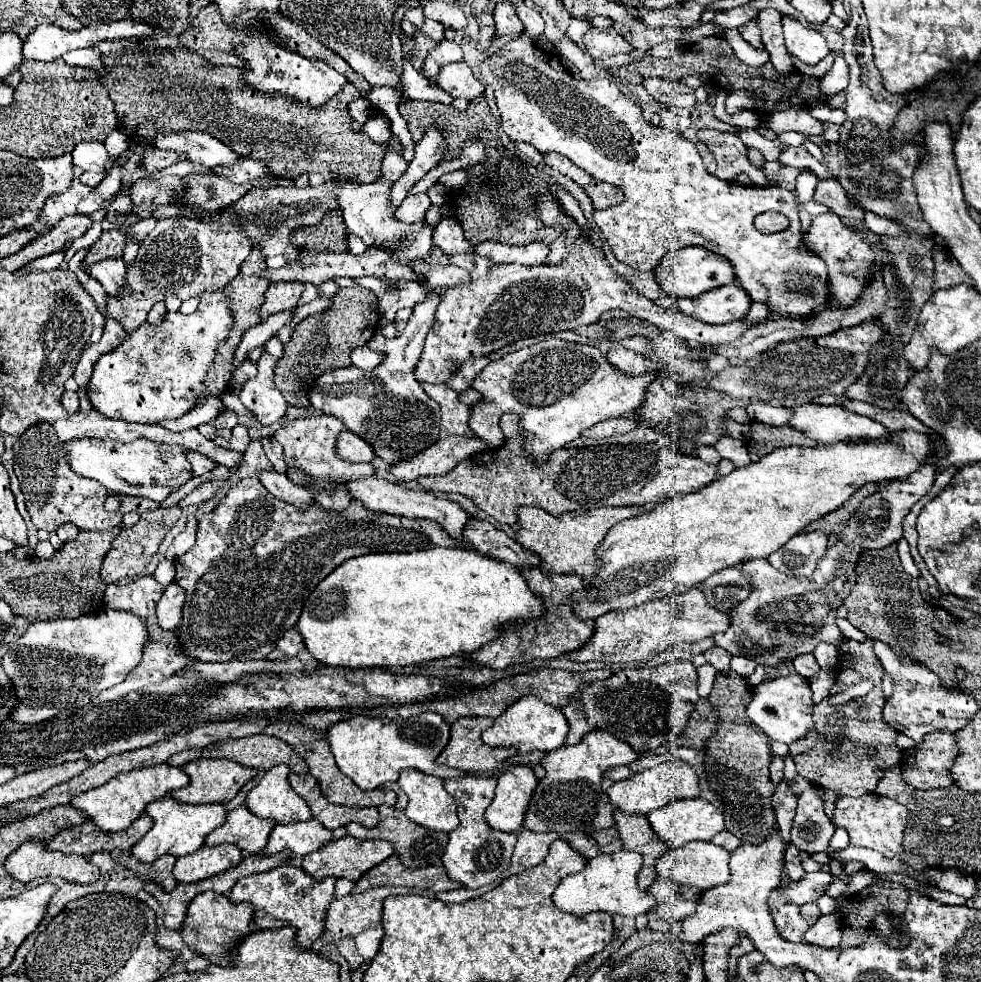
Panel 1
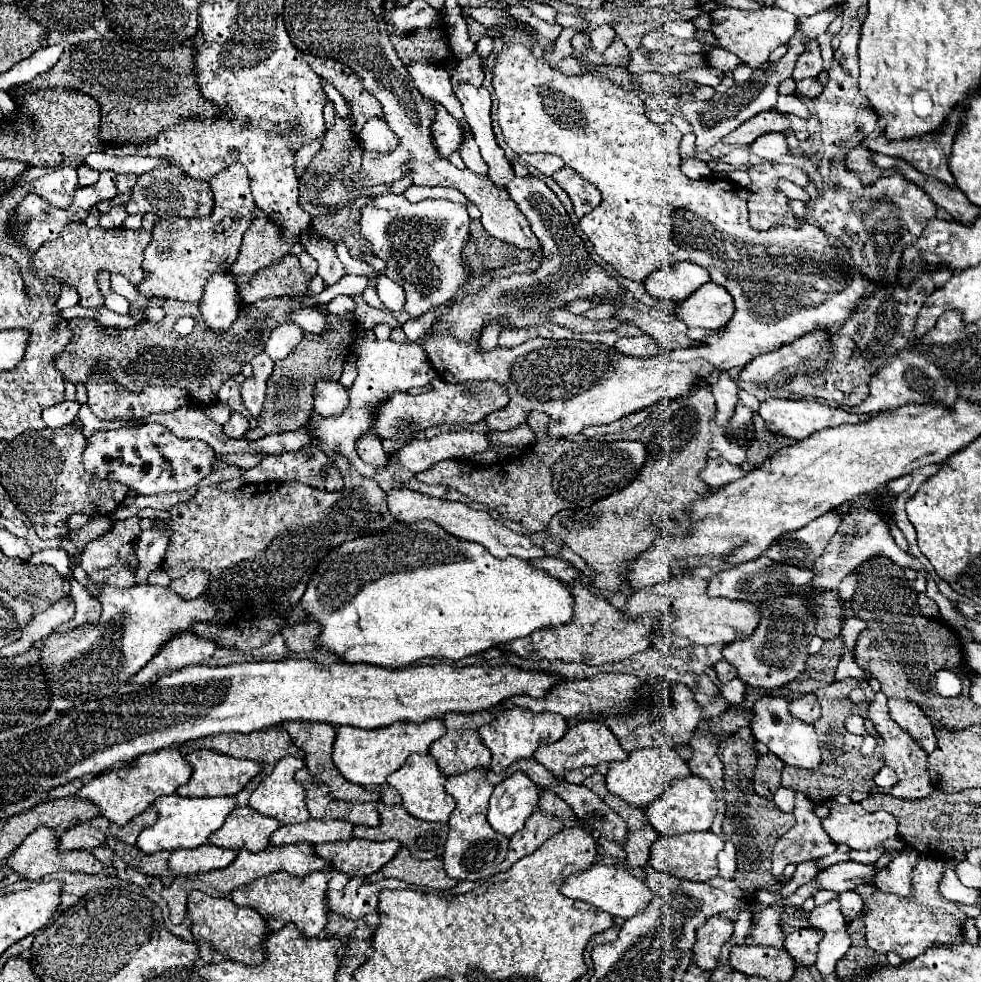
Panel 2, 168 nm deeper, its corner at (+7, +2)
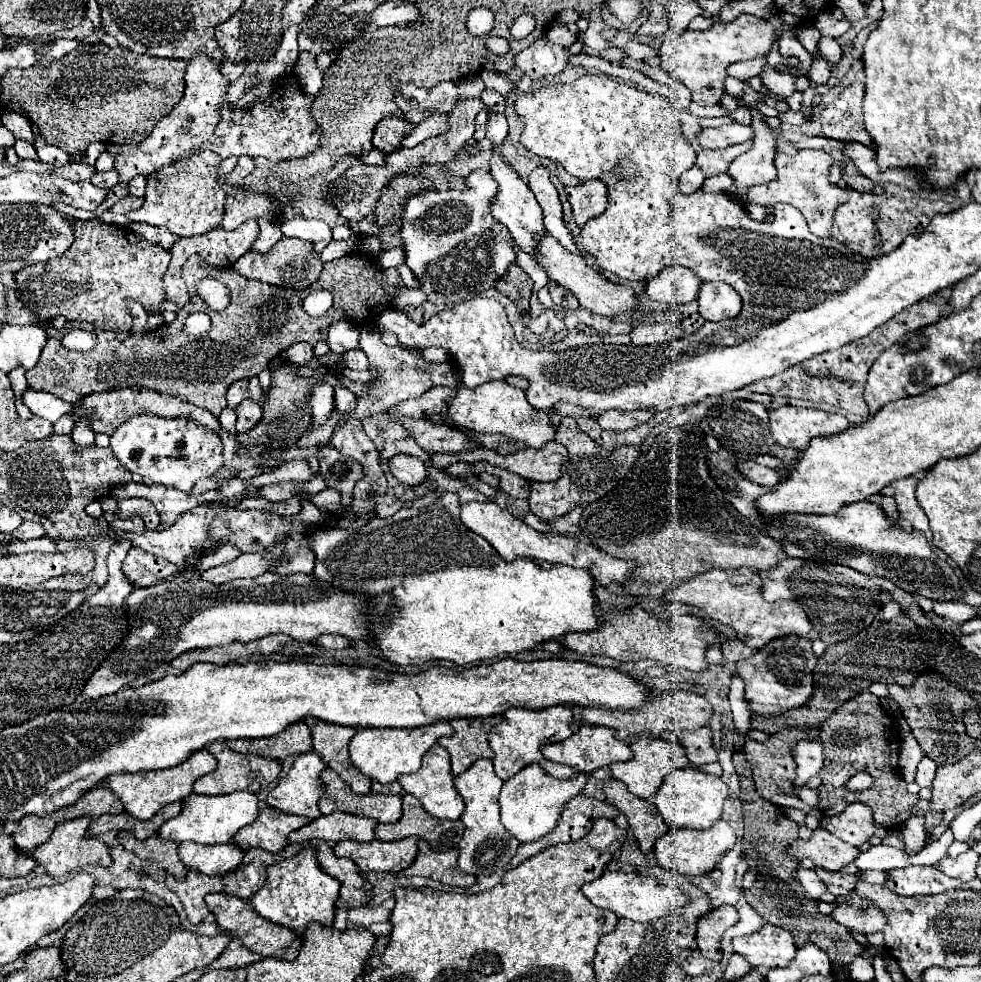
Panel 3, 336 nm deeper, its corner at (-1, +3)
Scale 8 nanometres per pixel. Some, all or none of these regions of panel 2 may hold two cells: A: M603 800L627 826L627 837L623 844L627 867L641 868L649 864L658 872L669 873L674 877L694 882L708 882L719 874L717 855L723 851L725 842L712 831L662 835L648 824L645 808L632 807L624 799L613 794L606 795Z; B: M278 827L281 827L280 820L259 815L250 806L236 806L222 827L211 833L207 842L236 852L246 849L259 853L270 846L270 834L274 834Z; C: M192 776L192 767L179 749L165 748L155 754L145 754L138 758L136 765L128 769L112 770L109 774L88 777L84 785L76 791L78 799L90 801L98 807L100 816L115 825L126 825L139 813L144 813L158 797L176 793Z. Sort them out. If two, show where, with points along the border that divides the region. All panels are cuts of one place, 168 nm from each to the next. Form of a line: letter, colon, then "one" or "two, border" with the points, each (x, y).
A: two, border (661, 834), (649, 848), (649, 863)
B: one
C: one

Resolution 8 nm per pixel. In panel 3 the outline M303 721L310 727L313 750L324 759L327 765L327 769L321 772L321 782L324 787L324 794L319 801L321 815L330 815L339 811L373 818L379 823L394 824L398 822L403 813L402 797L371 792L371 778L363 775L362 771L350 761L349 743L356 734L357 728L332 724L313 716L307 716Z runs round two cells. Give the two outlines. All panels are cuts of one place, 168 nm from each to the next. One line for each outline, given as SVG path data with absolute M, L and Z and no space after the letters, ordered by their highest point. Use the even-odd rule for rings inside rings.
M307 716L304 723L310 727L313 750L324 759L325 764L334 770L356 794L371 792L371 778L350 761L349 743L357 728L340 724L332 724Z
M327 767L321 772L324 794L319 801L321 815L336 811L349 812L358 816L373 818L379 823L394 824L400 820L402 797L391 794L356 794L334 770Z

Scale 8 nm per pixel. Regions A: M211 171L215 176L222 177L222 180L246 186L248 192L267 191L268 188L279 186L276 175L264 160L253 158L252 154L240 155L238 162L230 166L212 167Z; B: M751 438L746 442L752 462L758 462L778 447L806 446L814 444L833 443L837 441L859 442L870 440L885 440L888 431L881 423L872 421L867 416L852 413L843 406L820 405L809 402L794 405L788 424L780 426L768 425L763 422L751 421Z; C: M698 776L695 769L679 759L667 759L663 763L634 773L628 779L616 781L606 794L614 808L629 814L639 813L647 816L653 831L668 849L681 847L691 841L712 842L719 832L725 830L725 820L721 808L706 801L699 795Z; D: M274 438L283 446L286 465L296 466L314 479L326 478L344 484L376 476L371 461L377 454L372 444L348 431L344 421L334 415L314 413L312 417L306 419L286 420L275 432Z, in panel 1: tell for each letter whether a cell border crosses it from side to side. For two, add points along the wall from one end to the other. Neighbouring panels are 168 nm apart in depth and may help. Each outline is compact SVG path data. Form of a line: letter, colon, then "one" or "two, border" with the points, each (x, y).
A: one
B: two, border (787, 424), (809, 436), (816, 443)
C: two, border (697, 797), (671, 800), (645, 815)
D: two, border (347, 430), (336, 439), (337, 453), (350, 461), (370, 463)

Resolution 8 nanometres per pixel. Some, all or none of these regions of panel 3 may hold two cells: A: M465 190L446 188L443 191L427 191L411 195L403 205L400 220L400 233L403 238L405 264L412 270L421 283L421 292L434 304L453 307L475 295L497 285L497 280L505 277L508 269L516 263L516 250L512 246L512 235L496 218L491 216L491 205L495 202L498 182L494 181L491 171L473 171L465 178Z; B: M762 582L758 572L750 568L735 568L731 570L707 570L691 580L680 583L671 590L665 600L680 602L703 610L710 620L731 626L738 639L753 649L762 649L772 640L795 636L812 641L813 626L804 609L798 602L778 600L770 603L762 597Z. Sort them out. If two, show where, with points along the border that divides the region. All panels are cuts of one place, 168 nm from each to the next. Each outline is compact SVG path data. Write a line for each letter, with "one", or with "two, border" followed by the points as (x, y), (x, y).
A: one
B: one

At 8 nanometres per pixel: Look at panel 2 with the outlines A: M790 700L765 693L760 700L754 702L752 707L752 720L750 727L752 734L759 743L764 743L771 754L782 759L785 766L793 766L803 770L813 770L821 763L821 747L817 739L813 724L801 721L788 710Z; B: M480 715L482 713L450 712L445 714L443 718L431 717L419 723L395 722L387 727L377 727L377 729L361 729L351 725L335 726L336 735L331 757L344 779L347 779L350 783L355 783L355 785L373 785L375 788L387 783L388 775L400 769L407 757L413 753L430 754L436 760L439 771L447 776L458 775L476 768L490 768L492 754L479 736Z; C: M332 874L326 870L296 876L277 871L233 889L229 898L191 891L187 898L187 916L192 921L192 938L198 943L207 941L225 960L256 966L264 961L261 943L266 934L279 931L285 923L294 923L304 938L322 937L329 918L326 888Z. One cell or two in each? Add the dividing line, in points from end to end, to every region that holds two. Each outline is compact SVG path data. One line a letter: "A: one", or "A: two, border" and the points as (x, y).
A: one
B: two, border (443, 718), (445, 730), (428, 748), (429, 753)
C: two, border (228, 898), (239, 906), (253, 908), (261, 916), (269, 931)

